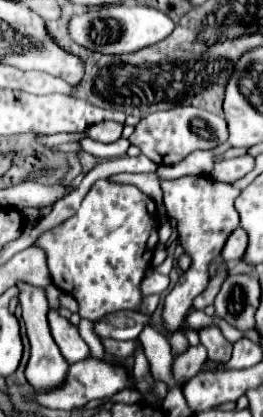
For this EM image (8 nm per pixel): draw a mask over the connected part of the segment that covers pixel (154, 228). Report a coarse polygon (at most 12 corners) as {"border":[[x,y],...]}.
{"border":[[97,180],[35,240],[81,318],[137,310],[155,202]]}

